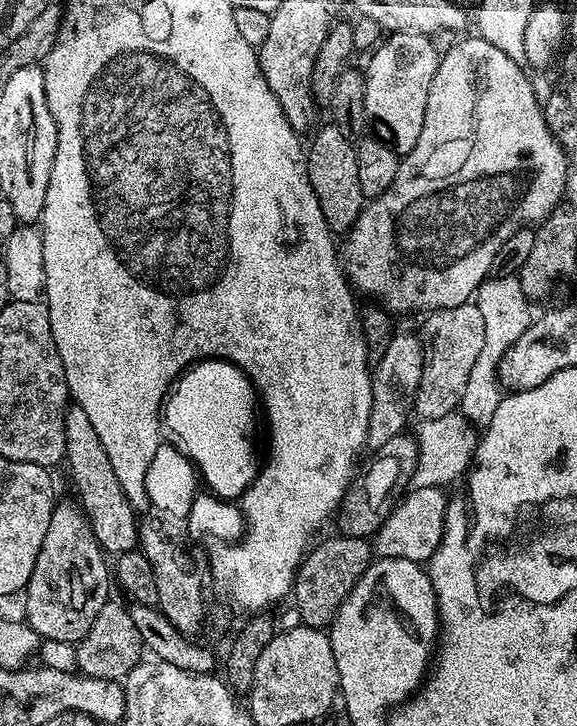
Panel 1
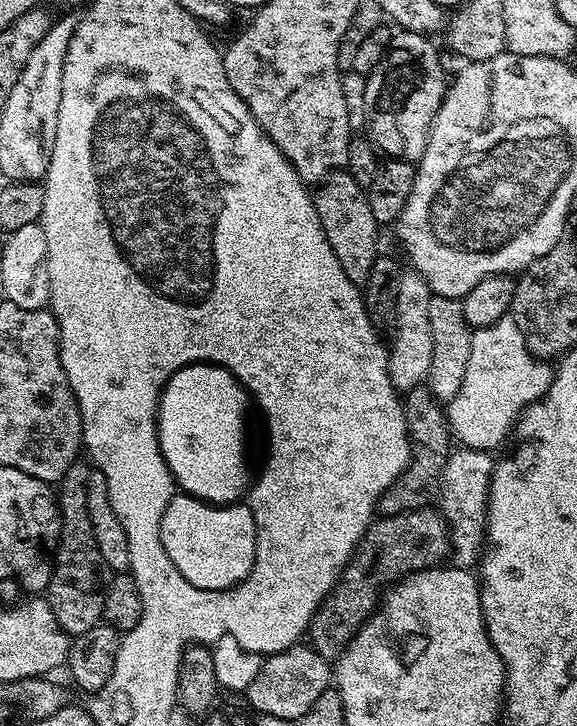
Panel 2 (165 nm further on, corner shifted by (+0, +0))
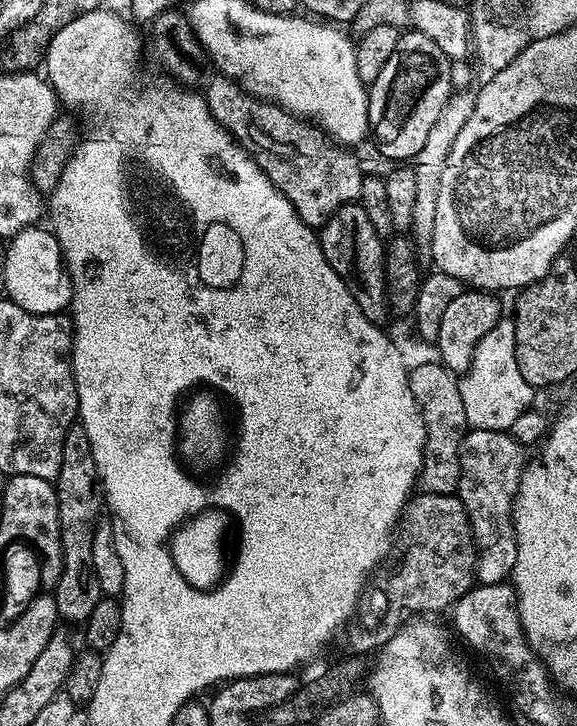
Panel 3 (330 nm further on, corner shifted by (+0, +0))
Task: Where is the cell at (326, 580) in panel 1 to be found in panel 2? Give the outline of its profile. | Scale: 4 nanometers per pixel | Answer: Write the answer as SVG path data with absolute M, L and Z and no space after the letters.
M435 507L419 508L397 516L373 519L356 547L335 588L312 615L306 640L323 660L336 662L358 634L360 627L377 610L382 593L421 568L435 568L450 552L450 529Z

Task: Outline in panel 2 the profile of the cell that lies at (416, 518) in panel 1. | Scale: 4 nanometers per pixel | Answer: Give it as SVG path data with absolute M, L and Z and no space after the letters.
M457 447L449 455L440 479L438 511L450 529L450 560L457 568L477 567L486 547L488 531L488 495L494 460L487 451Z

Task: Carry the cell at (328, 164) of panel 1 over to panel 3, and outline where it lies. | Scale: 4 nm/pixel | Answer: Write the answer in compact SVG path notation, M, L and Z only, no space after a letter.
M359 202L342 205L338 211L328 218L318 232L320 238L320 249L326 256L326 262L348 283L350 294L354 302L358 302L358 310L366 318L370 318L372 324L383 325L384 319L389 319L390 309L388 307L388 296L384 292L384 250L385 241L376 235L370 218L366 218L366 210Z

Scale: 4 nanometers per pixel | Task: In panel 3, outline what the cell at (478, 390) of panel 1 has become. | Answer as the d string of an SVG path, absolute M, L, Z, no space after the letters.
M501 317L493 330L478 342L471 364L458 383L469 429L509 431L514 422L533 407L536 390L522 378L518 368L516 324L513 319Z

